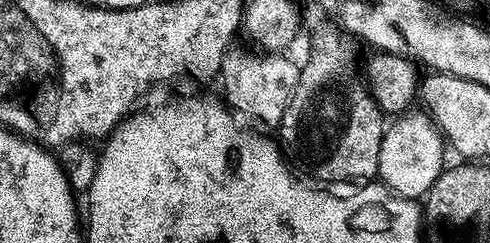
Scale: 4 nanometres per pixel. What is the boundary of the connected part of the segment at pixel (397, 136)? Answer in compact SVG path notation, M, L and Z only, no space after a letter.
M405 112L395 119L396 122L384 131L384 139L378 152L378 168L376 173L379 181L387 186L393 194L400 198L413 200L423 199L428 189L438 180L441 170L445 169L446 161L442 150L446 148L445 139L437 130L427 113L412 114Z

